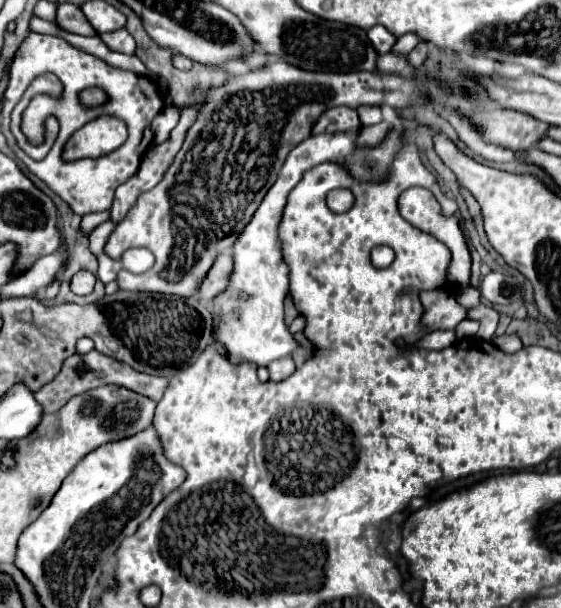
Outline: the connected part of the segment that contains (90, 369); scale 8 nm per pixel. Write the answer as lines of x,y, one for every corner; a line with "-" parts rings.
72,355
64,361
64,367
62,371
54,377
54,381
50,381
48,385
44,385
38,393
34,393
36,401
44,407
44,413
54,413
58,411
60,407
64,407
64,403
68,399
72,399
74,395
80,395
84,391
90,391
90,389
96,389
96,387
102,387
102,385
122,385
134,393
140,393
144,397
150,397
152,401
160,401
162,399
162,393
164,393
164,387
168,385
168,379
160,379
160,377
154,377
154,375
144,375
144,373
138,373
134,371
132,367
128,365
94,365
92,359
86,361
84,357
84,363
82,365
82,355

